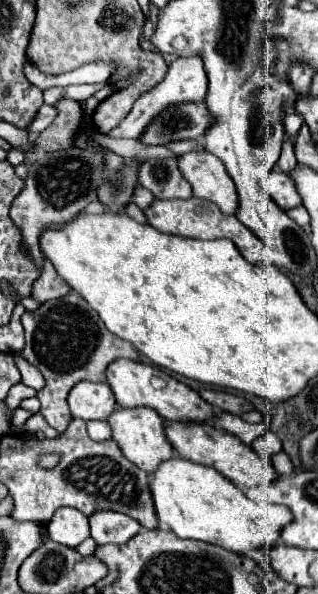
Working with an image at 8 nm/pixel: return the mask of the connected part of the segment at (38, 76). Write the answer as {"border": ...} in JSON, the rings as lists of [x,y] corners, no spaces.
{"border":[[[27,61],[25,75],[27,75],[27,79],[31,79],[31,83],[37,83],[39,89],[45,89],[45,87],[54,86],[105,83],[109,79],[109,75],[113,73],[113,69],[115,67],[111,63],[91,63],[91,65],[83,65],[75,71],[63,73],[63,75],[45,75],[31,61]]]}

